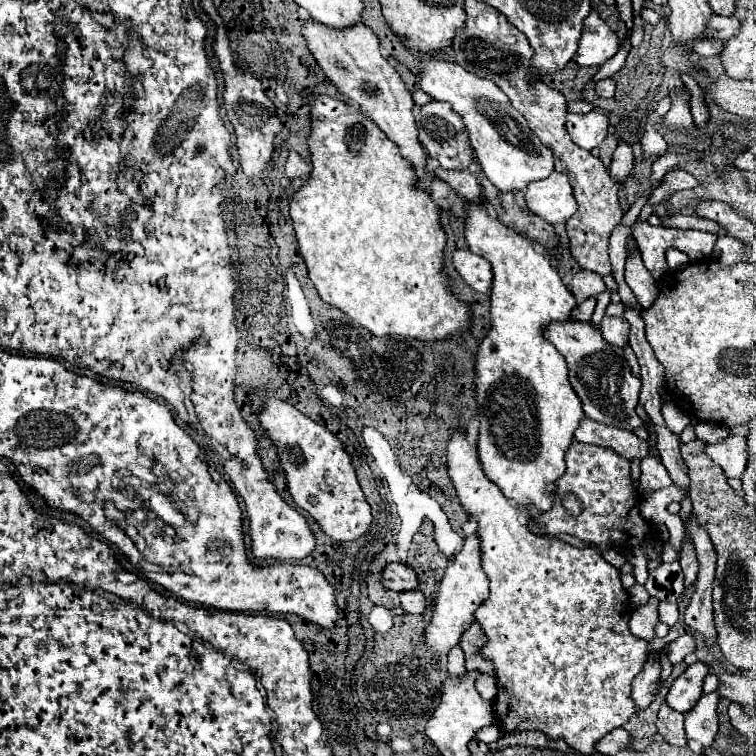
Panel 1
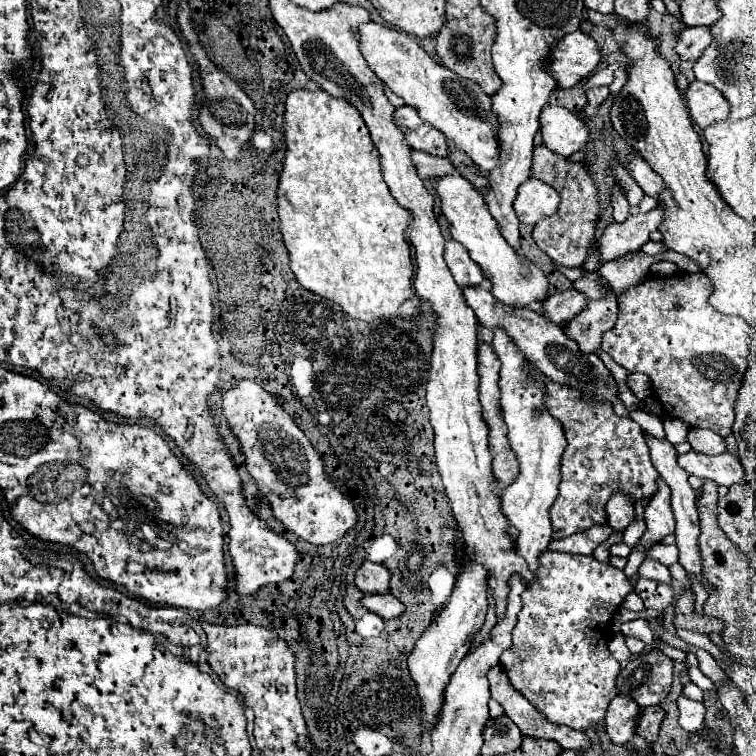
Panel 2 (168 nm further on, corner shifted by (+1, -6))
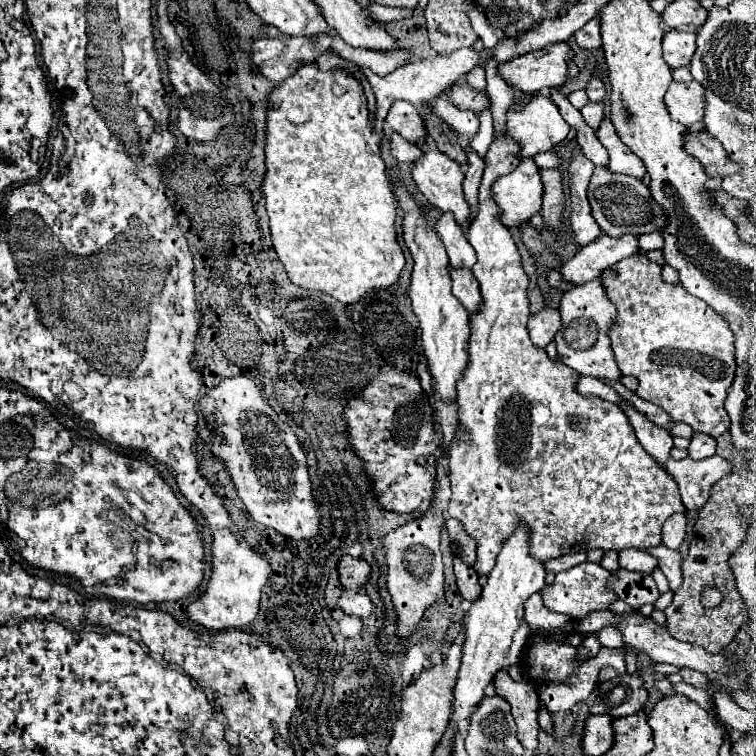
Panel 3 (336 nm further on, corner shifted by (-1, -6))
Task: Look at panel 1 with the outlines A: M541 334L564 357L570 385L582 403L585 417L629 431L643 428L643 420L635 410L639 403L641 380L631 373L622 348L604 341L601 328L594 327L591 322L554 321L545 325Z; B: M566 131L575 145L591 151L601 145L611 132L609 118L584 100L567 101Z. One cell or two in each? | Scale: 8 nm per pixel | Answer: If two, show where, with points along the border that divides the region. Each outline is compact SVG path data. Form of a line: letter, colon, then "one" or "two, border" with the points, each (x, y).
A: one
B: two, border (594, 110), (580, 114), (574, 112), (567, 113)

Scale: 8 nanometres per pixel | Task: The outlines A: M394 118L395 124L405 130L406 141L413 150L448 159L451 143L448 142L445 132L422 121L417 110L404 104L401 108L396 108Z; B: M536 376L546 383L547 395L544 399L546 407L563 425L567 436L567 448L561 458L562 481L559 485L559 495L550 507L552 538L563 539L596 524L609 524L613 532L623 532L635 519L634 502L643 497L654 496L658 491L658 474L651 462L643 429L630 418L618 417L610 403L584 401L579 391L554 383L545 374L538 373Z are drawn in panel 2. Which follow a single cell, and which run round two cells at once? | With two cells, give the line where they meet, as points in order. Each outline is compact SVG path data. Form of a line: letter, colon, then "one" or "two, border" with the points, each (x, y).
A: one
B: two, border (633, 502), (625, 491), (617, 490), (605, 503), (607, 523)

